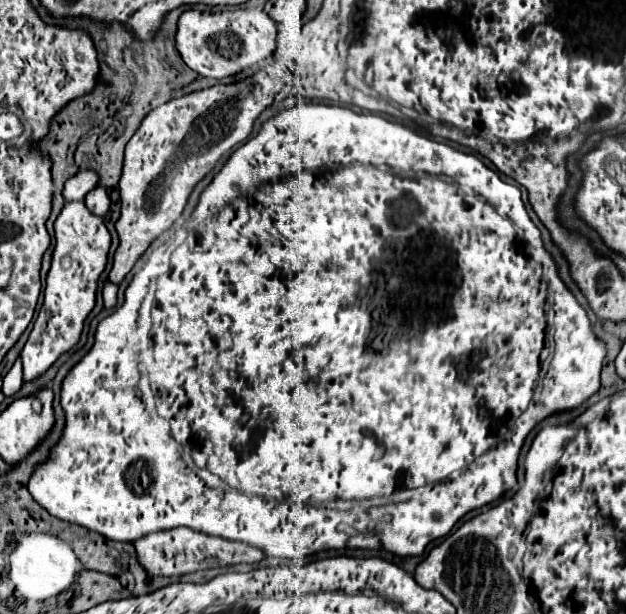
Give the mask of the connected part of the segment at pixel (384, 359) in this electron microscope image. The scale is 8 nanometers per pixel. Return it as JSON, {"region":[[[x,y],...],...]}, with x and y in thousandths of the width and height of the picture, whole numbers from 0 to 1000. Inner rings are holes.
{"region":[[[473,168],[473,171],[470,171],[470,174],[476,174],[476,178],[470,178],[470,174],[463,174],[463,178],[457,178],[457,181],[450,181],[450,184],[444,184],[444,187],[438,187],[438,191],[435,191],[435,194],[428,194],[428,191],[430,191],[430,192],[431,192],[431,191],[433,191],[433,184],[431,184],[431,182],[430,182],[430,186],[422,186],[422,187],[423,187],[423,189],[422,189],[422,187],[419,187],[419,189],[420,189],[420,191],[417,191],[417,192],[412,192],[412,194],[411,194],[411,195],[409,195],[409,197],[407,197],[407,200],[406,200],[406,212],[404,212],[404,215],[403,215],[403,217],[401,217],[401,218],[399,218],[399,225],[404,225],[404,223],[406,223],[406,226],[399,226],[399,230],[396,230],[396,233],[390,233],[390,236],[387,236],[387,239],[383,239],[383,243],[377,243],[377,246],[374,246],[374,249],[371,249],[371,256],[367,256],[367,259],[364,259],[364,262],[361,262],[361,269],[358,269],[358,272],[355,272],[355,275],[351,275],[351,282],[348,282],[348,285],[345,285],[345,288],[342,288],[342,292],[339,292],[339,293],[332,293],[332,285],[329,285],[329,288],[326,288],[326,292],[323,292],[323,295],[319,295],[319,296],[318,296],[318,298],[316,298],[316,300],[315,300],[315,301],[313,301],[313,305],[312,305],[312,306],[310,306],[310,309],[308,309],[308,313],[307,313],[307,314],[305,314],[305,318],[304,318],[304,321],[302,321],[302,324],[300,324],[300,331],[299,331],[299,334],[297,334],[297,337],[296,337],[296,342],[294,342],[294,344],[292,344],[292,347],[291,347],[291,350],[289,350],[289,352],[288,352],[288,355],[286,355],[286,357],[284,357],[284,358],[283,358],[283,360],[281,360],[281,362],[278,362],[278,363],[276,363],[276,366],[275,366],[275,370],[272,370],[272,373],[270,373],[270,375],[268,375],[268,376],[265,376],[265,378],[262,378],[262,381],[259,381],[259,383],[257,383],[257,384],[254,384],[254,386],[252,386],[252,388],[251,388],[251,389],[249,389],[249,391],[246,391],[246,393],[244,393],[244,394],[243,394],[243,397],[241,397],[241,399],[240,399],[240,402],[238,402],[238,404],[236,404],[236,406],[235,406],[235,407],[233,407],[233,410],[232,410],[232,412],[230,412],[230,415],[227,415],[227,419],[224,419],[224,427],[225,427],[225,433],[227,433],[227,432],[228,432],[228,430],[230,430],[230,428],[232,428],[232,427],[233,427],[233,425],[235,425],[235,427],[233,427],[233,430],[232,430],[232,432],[230,432],[230,435],[228,435],[228,436],[227,436],[227,438],[225,438],[225,440],[224,440],[224,441],[222,441],[222,443],[220,443],[220,445],[219,445],[219,446],[216,446],[216,450],[214,450],[214,451],[212,451],[212,454],[211,454],[211,458],[209,458],[209,459],[208,459],[208,463],[206,463],[206,466],[204,466],[204,469],[203,469],[203,471],[201,471],[201,474],[200,474],[200,489],[198,489],[198,497],[195,497],[195,500],[188,500],[188,503],[185,503],[185,507],[182,507],[182,510],[179,510],[179,513],[173,513],[173,516],[169,516],[169,520],[166,520],[166,523],[160,523],[160,529],[157,529],[157,536],[153,536],[153,555],[150,555],[150,565],[147,565],[147,568],[144,568],[144,572],[141,572],[141,578],[137,578],[137,581],[134,581],[134,585],[131,585],[131,588],[128,588],[128,591],[125,591],[125,594],[121,594],[121,598],[118,598],[118,601],[115,601],[115,604],[112,604],[112,607],[109,607],[109,611],[105,611],[105,617],[102,617],[102,624],[99,624],[99,663],[102,663],[102,669],[105,669],[105,699],[102,699],[102,708],[99,708],[99,715],[96,715],[96,721],[93,721],[93,725],[89,725],[89,728],[86,728],[86,731],[83,731],[83,741],[80,741],[80,748],[77,748],[77,751],[73,751],[73,754],[70,754],[70,757],[61,757],[61,761],[58,761],[58,770],[54,770],[54,774],[51,774],[51,780],[48,780],[48,790],[45,790],[45,796],[48,796],[48,803],[51,803],[51,809],[54,809],[54,813],[58,813],[58,816],[61,816],[61,819],[64,819],[64,822],[67,822],[67,826],[70,826],[70,829],[77,829],[77,832],[80,832],[80,836],[83,836],[83,839],[86,839],[86,842],[93,842],[93,845],[102,845],[102,849],[115,849],[115,852],[125,852],[125,855],[137,855],[137,858],[141,858],[141,862],[147,862],[147,865],[153,865],[153,868],[160,868],[160,871],[166,871],[166,875],[169,875],[169,878],[179,878],[179,881],[198,881],[198,884],[214,884],[214,881],[220,881],[220,878],[224,878],[224,875],[230,875],[230,871],[236,871],[236,868],[246,868],[246,865],[265,865],[265,862],[278,862],[278,858],[304,858],[304,862],[310,862],[310,865],[319,865],[319,868],[329,868],[329,871],[345,871],[345,875],[358,875],[358,878],[367,878],[367,881],[387,881],[387,884],[396,884],[396,888],[406,888],[406,891],[412,891],[412,894],[419,894],[419,897],[425,897],[425,909],[423,909],[423,910],[422,910],[422,912],[420,912],[420,914],[417,914],[417,915],[435,915],[435,920],[438,920],[438,922],[431,922],[431,923],[423,923],[423,922],[422,922],[422,923],[414,923],[414,925],[412,925],[412,927],[406,927],[406,928],[404,928],[404,930],[403,930],[403,932],[401,932],[401,935],[399,935],[399,936],[406,936],[406,940],[412,940],[412,933],[422,933],[422,930],[428,930],[428,936],[431,936],[431,930],[435,930],[435,927],[444,927],[444,923],[463,923],[463,920],[466,920],[466,923],[489,923],[489,920],[486,920],[486,922],[473,922],[473,920],[468,920],[468,919],[466,919],[466,910],[470,910],[470,914],[482,914],[482,910],[489,910],[489,907],[495,907],[495,904],[502,904],[502,901],[511,901],[511,897],[524,897],[524,894],[607,894],[607,888],[610,888],[610,891],[613,891],[613,894],[617,894],[617,897],[620,897],[620,901],[629,901],[629,904],[636,904],[636,907],[665,907],[665,904],[674,904],[674,901],[677,901],[677,894],[681,894],[681,888],[684,888],[684,884],[687,884],[687,881],[693,881],[693,878],[703,878],[703,875],[709,875],[709,871],[716,871],[716,868],[719,868],[719,865],[722,865],[722,858],[725,858],[725,855],[728,855],[728,852],[732,852],[732,849],[735,849],[735,845],[738,845],[738,842],[741,842],[741,839],[744,839],[744,836],[748,836],[748,832],[757,832],[757,829],[767,829],[767,826],[773,826],[773,822],[780,822],[780,819],[786,819],[786,816],[792,816],[792,813],[799,813],[799,809],[802,809],[802,806],[805,806],[805,803],[808,803],[808,800],[815,800],[815,796],[818,796],[818,793],[821,793],[821,790],[824,790],[824,764],[827,764],[827,741],[831,741],[831,731],[834,731],[834,725],[837,725],[837,715],[840,715],[840,708],[843,708],[843,705],[847,705],[847,702],[850,702],[850,699],[853,699],[853,695],[856,695],[856,691],[859,691],[859,689],[863,689],[863,686],[866,686],[866,682],[872,682],[872,679],[879,679],[879,676],[885,676],[885,673],[898,673],[898,669],[914,669],[914,666],[920,666],[920,663],[923,663],[923,660],[927,660],[927,656],[933,656],[933,653],[936,653],[936,650],[939,650],[939,647],[946,647],[946,643],[949,643],[949,640],[952,640],[952,637],[955,637],[955,634],[958,634],[958,601],[962,601],[962,585],[965,585],[965,578],[968,578],[968,562],[965,562],[965,559],[962,559],[962,555],[958,555],[958,552],[952,552],[952,546],[949,546],[949,539],[946,539],[946,533],[942,533],[942,523],[939,523],[939,516],[936,516],[936,507],[933,507],[933,503],[930,503],[930,500],[927,500],[927,497],[923,497],[923,490],[920,490],[920,487],[917,487],[917,480],[914,480],[914,477],[911,477],[911,474],[907,474],[907,471],[904,471],[904,464],[903,464],[903,463],[901,463],[901,459],[899,459],[899,458],[898,458],[898,456],[896,456],[896,453],[895,453],[895,451],[893,451],[893,445],[891,445],[891,438],[890,438],[890,433],[888,433],[888,428],[887,428],[887,425],[882,425],[882,415],[880,415],[880,412],[879,412],[879,410],[877,410],[877,409],[875,409],[875,407],[872,407],[872,406],[869,406],[869,396],[867,396],[867,393],[866,393],[866,386],[864,386],[864,379],[863,379],[863,376],[859,376],[859,373],[856,373],[856,370],[853,370],[853,363],[850,363],[850,360],[847,360],[847,353],[843,353],[843,347],[840,347],[840,340],[837,340],[837,329],[835,329],[835,327],[834,327],[834,322],[832,322],[832,311],[831,311],[831,308],[827,308],[827,305],[824,305],[824,301],[815,301],[815,298],[805,298],[805,295],[802,295],[802,292],[799,292],[799,288],[796,288],[796,285],[792,285],[792,282],[789,282],[789,279],[786,279],[786,275],[780,275],[780,272],[776,272],[776,269],[773,269],[773,265],[770,265],[770,262],[767,262],[767,259],[764,259],[764,256],[760,256],[760,252],[751,252],[751,249],[738,249],[738,246],[736,246],[736,244],[732,244],[732,243],[727,243],[727,241],[725,241],[725,239],[720,239],[720,238],[719,238],[719,236],[716,236],[716,235],[714,235],[714,233],[709,233],[709,231],[700,231],[700,230],[696,230],[696,228],[693,228],[693,226],[692,226],[692,225],[688,225],[688,223],[687,223],[687,221],[684,221],[684,220],[679,220],[679,218],[676,218],[676,217],[673,217],[673,215],[668,215],[668,213],[666,213],[666,212],[665,212],[665,210],[663,210],[663,208],[660,208],[660,207],[657,207],[657,205],[653,205],[653,204],[647,204],[647,202],[642,202],[642,200],[637,200],[637,199],[633,199],[633,197],[631,197],[631,195],[626,195],[626,192],[623,192],[623,191],[620,191],[620,189],[615,189],[615,187],[613,187],[613,184],[594,184],[594,182],[580,182],[580,181],[575,181],[575,178],[578,178],[578,176],[573,176],[573,174],[569,174],[569,173],[553,173],[553,171],[550,171],[550,173],[551,173],[551,174],[540,174],[540,171],[518,171],[518,168]],[[872,533],[875,533],[875,539],[879,539],[879,542],[882,542],[882,549],[885,549],[885,581],[882,581],[882,591],[879,591],[879,601],[875,601],[875,604],[872,604],[872,611],[871,611],[871,612],[869,612],[869,617],[866,617],[866,634],[863,634],[863,637],[859,637],[859,640],[853,640],[853,630],[856,630],[856,624],[859,624],[859,617],[863,617],[863,601],[866,601],[866,591],[869,591],[869,588],[872,588],[872,581],[875,581],[875,565],[872,565],[872,555],[869,555],[869,549],[872,549],[872,542],[869,542],[869,539],[872,539]],[[220,594],[230,594],[230,601],[233,601],[233,607],[236,607],[236,621],[240,621],[240,634],[243,634],[243,643],[246,643],[246,660],[243,660],[243,663],[240,663],[240,660],[236,660],[236,666],[240,666],[240,669],[243,669],[243,666],[246,666],[246,669],[243,669],[243,673],[240,673],[240,669],[236,669],[236,666],[233,666],[233,660],[230,660],[230,653],[227,653],[227,643],[224,643],[224,637],[220,637],[220,621],[224,621],[224,601],[220,601]],[[728,627],[732,627],[732,640],[744,640],[744,647],[738,647],[738,660],[735,660],[735,663],[732,663],[732,647],[728,647]],[[329,770],[335,770],[335,774],[339,774],[339,780],[335,780],[335,783],[329,783]],[[642,796],[653,796],[653,813],[652,813],[652,816],[639,816],[639,818],[637,818],[637,819],[631,819],[631,818],[628,818],[628,816],[626,816],[626,806],[628,806],[628,803],[629,803],[629,800],[642,800]]]}

